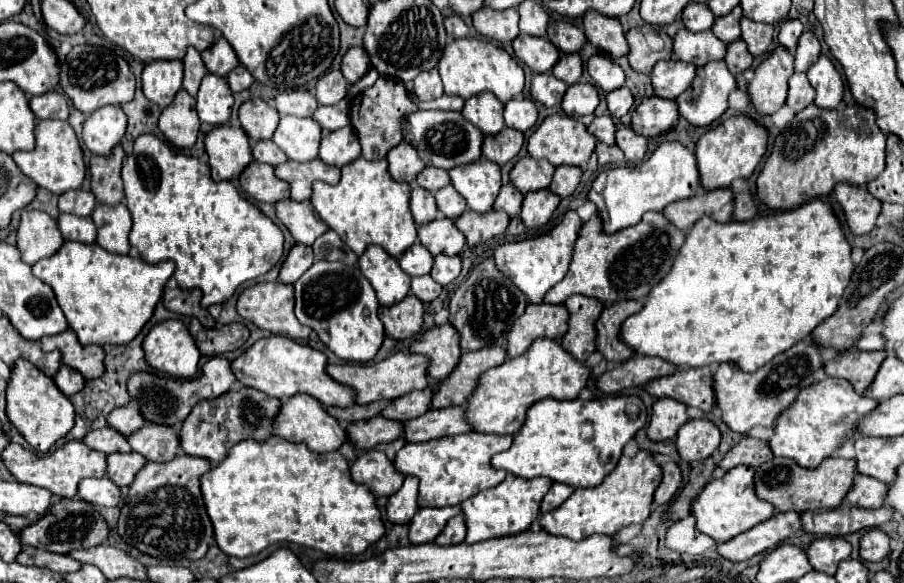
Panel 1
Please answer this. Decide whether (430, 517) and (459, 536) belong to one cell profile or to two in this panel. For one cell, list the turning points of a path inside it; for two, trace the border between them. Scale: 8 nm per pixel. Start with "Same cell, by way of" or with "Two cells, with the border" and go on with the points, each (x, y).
Two cells, with the border (435, 543), (435, 540), (438, 539), (439, 534), (447, 525), (447, 522), (452, 517), (457, 516), (457, 514), (462, 513)

